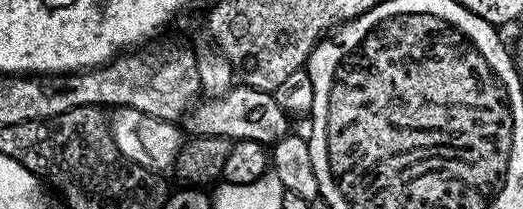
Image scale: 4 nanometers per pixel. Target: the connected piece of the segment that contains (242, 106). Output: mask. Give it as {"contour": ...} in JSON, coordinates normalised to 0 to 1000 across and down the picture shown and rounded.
{"contour":[[[451,407],[434,455],[407,474],[384,469],[359,536],[348,608],[367,656],[400,646],[446,675],[476,665],[507,694],[524,694],[537,656],[553,641],[551,569],[554,574],[553,536],[545,531],[541,488],[522,440]]]}

